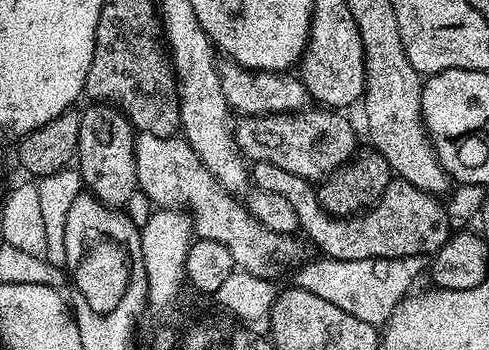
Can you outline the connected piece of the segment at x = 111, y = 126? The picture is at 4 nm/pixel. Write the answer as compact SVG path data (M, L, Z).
M93 103L90 106L89 110L84 110L81 113L81 126L79 127L79 139L77 140L75 161L79 166L81 184L104 205L125 207L125 204L132 199L133 193L138 192L137 176L135 175L135 151L133 150L135 130L128 119L121 114L120 109L112 104Z

